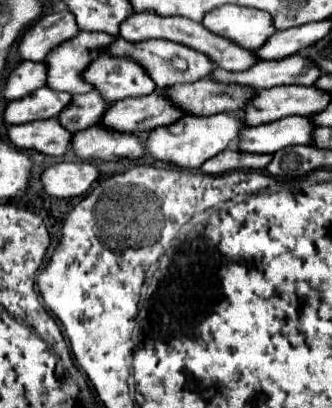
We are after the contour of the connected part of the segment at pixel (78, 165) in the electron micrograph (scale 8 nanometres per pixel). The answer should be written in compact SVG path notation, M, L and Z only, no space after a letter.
M63 161L43 171L41 183L47 195L55 199L69 199L69 197L83 195L97 177L99 171L91 163Z

